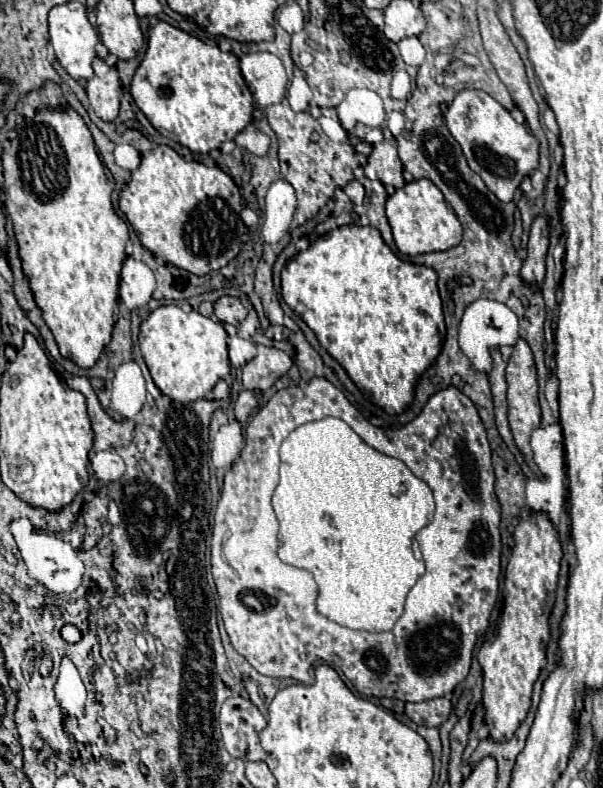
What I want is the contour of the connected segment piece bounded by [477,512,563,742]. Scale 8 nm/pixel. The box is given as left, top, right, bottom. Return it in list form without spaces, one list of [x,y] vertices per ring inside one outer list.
[[[531,514],[527,520],[519,522],[513,532],[515,548],[505,570],[503,584],[503,614],[499,624],[499,634],[495,642],[484,642],[477,654],[483,669],[483,706],[485,724],[489,728],[491,740],[511,740],[515,728],[525,720],[533,684],[547,664],[547,644],[549,644],[549,616],[555,604],[555,590],[559,580],[561,544],[555,526],[545,514]]]

